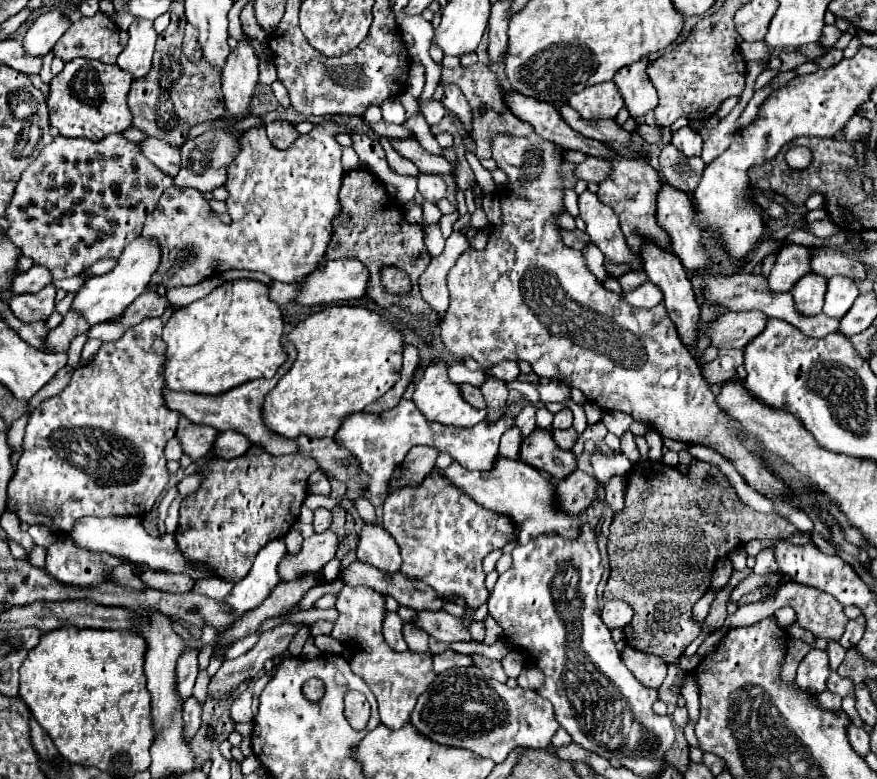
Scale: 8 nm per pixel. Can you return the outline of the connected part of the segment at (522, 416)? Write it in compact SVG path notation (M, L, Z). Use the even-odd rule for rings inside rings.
M528 404L528 406L522 406L522 412L516 416L516 426L518 426L522 438L526 438L530 432L536 430L534 412L536 412L536 408L532 404Z

